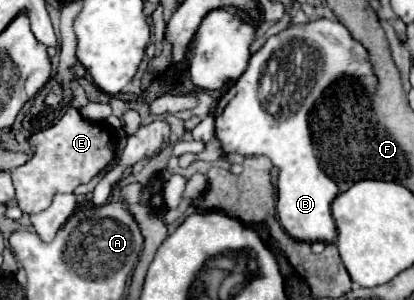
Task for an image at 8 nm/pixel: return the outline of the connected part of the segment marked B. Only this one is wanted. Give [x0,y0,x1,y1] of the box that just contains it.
[216,19,378,241]

